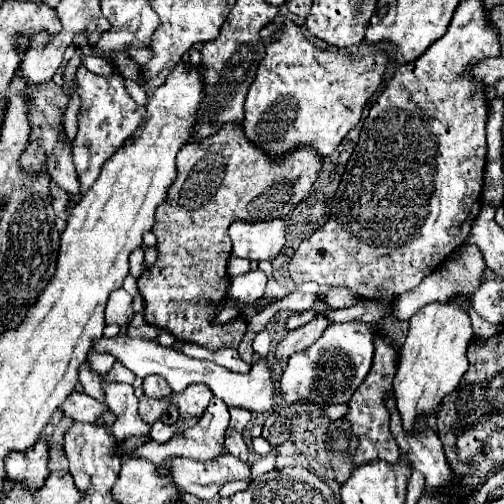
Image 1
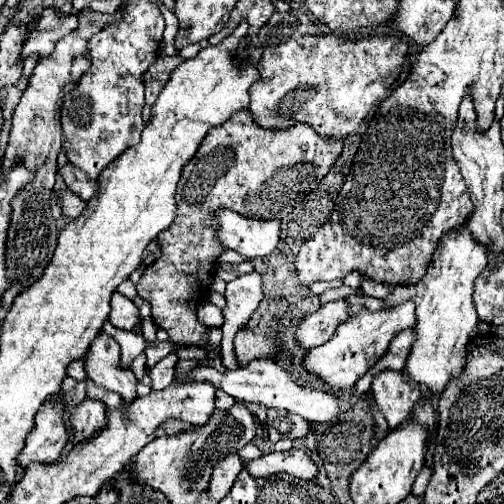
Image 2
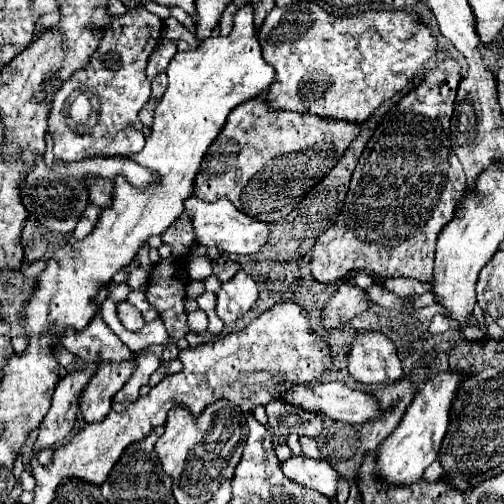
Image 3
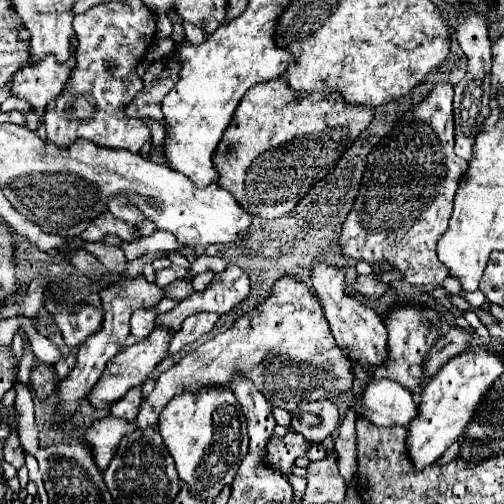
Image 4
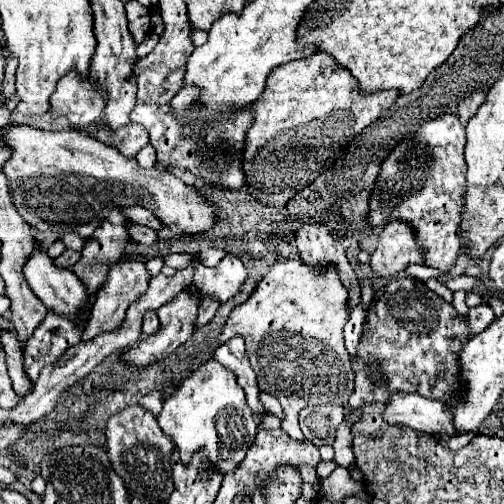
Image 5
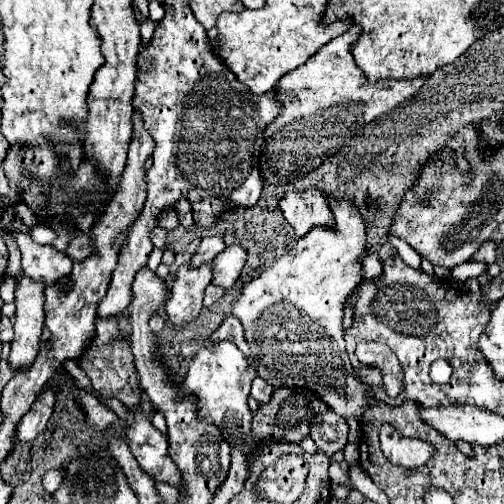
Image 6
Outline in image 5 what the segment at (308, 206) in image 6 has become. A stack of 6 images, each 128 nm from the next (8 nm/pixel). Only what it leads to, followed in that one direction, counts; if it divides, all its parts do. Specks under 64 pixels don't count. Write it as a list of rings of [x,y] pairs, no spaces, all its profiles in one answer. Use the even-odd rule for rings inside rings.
[[[302,224],[296,230],[296,248],[300,250],[300,258],[310,266],[324,266],[324,264],[336,264],[340,270],[340,280],[348,288],[348,304],[354,308],[360,302],[360,284],[356,280],[354,268],[350,266],[342,240],[338,234],[332,232],[332,228],[326,228],[324,224]]]

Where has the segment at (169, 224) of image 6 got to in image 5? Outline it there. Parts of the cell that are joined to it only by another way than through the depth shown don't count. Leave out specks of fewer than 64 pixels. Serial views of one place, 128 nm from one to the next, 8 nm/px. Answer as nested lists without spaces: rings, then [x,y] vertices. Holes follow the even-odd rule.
[[[128,206],[124,208],[124,214],[134,222],[134,224],[144,224],[148,228],[154,228],[154,230],[162,230],[164,224],[162,220],[148,208],[142,208],[142,206]]]

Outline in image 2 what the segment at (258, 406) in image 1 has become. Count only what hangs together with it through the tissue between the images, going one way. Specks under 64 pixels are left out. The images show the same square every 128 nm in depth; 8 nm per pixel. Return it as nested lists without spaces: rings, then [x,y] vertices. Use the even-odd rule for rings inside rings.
[[[252,360],[248,366],[228,370],[224,374],[216,372],[214,368],[194,368],[188,376],[176,378],[176,380],[178,382],[182,382],[182,380],[208,380],[214,386],[220,386],[226,394],[230,394],[236,400],[258,402],[258,404],[264,404],[266,408],[274,406],[280,410],[288,410],[288,412],[298,414],[310,422],[328,422],[328,420],[338,418],[340,400],[342,400],[342,396],[338,392],[326,392],[326,390],[318,390],[318,388],[310,388],[310,386],[300,386],[284,368],[280,368],[272,360]]]

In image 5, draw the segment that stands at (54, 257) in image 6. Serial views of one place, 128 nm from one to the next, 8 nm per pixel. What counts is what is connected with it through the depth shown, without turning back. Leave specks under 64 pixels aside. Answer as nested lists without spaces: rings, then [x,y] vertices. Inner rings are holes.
[[[44,250],[32,252],[24,262],[24,278],[32,292],[54,312],[74,318],[88,304],[88,290],[78,276],[54,264]]]

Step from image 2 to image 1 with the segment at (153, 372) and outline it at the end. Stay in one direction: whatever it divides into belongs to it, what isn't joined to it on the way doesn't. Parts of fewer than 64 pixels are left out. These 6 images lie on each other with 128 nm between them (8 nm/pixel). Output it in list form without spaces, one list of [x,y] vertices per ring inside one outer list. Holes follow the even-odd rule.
[[[146,376],[144,378],[144,394],[150,398],[162,398],[168,396],[172,392],[172,388],[168,388],[168,382],[162,376]]]

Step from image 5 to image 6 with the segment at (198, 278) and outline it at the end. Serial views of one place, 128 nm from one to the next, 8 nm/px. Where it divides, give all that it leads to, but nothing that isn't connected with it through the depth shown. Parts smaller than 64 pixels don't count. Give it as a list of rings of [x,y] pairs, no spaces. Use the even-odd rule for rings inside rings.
[[[240,244],[228,246],[214,260],[212,284],[218,284],[222,288],[230,288],[238,280],[244,262],[246,262],[246,250]]]

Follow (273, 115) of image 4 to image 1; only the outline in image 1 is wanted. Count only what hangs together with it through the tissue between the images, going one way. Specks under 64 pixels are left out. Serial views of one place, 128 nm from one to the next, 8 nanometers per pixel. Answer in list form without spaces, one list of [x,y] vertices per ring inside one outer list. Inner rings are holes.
[[[236,122],[224,124],[216,134],[200,142],[186,144],[176,156],[178,178],[168,192],[168,204],[162,204],[156,212],[156,230],[152,232],[158,238],[158,260],[138,278],[138,290],[146,306],[146,322],[172,332],[172,336],[180,342],[194,342],[208,350],[218,350],[222,346],[238,348],[246,332],[246,322],[238,318],[234,318],[226,326],[214,326],[210,322],[210,318],[222,308],[222,302],[226,300],[226,264],[232,252],[228,226],[232,220],[260,222],[268,218],[292,218],[294,212],[298,212],[300,202],[306,202],[312,196],[312,186],[322,172],[322,164],[324,156],[320,156],[310,146],[298,146],[284,154],[268,154],[256,144],[250,144],[242,130],[242,124]]]

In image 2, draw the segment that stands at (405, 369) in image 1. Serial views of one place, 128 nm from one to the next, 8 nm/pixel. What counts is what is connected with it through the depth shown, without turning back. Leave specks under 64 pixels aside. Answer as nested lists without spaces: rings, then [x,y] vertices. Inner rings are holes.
[[[462,224],[440,238],[432,258],[434,260],[430,262],[424,278],[412,286],[396,286],[394,292],[386,298],[386,306],[392,308],[406,300],[412,300],[416,304],[418,340],[414,342],[412,352],[406,360],[406,370],[410,380],[426,384],[428,390],[438,394],[446,388],[452,376],[458,376],[462,372],[464,348],[472,340],[472,336],[476,336],[478,314],[472,294],[474,280],[488,264],[488,246],[472,236],[468,224]]]

